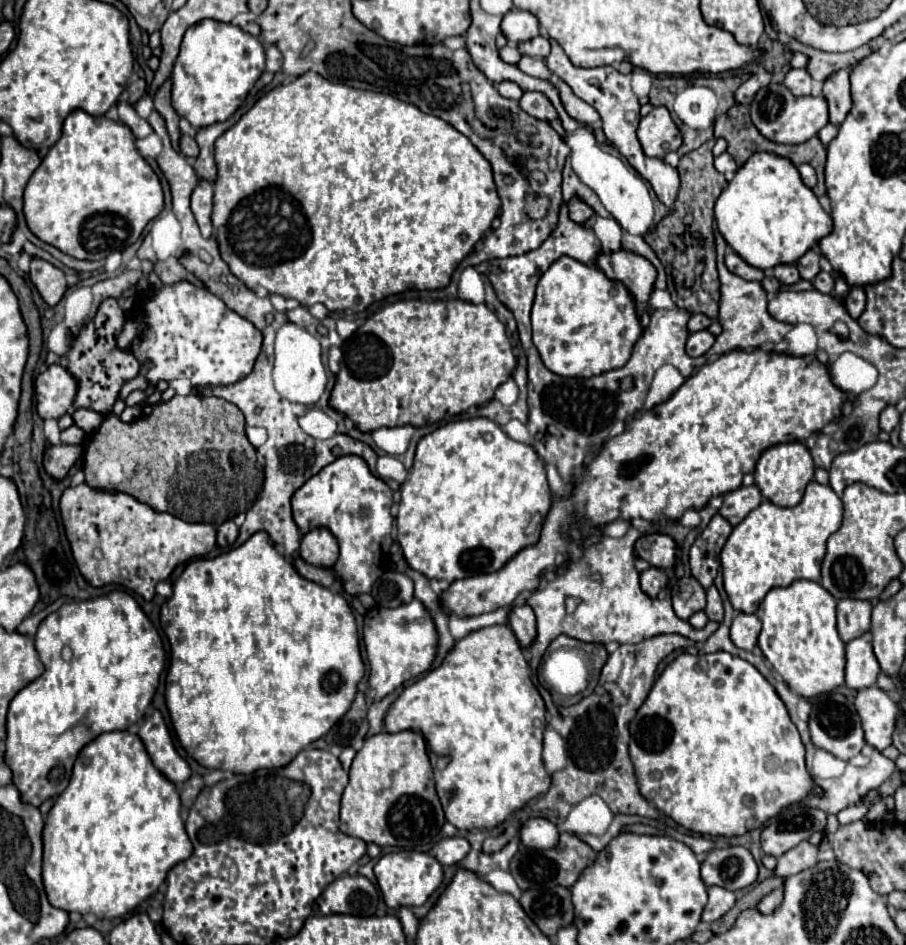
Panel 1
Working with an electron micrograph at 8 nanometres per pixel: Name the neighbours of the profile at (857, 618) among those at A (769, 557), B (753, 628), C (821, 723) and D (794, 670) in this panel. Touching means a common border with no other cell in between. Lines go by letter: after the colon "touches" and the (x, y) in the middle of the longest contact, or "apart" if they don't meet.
A: apart
B: apart
C: apart
D: touches (836, 624)

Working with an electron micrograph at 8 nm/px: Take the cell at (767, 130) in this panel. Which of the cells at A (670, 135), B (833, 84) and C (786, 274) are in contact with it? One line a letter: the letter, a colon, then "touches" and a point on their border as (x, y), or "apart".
A: apart
B: touches (827, 106)
C: apart

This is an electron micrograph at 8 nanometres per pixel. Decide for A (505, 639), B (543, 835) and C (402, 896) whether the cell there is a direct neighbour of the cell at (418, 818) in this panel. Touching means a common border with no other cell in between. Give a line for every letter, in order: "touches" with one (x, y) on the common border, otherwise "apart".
A: touches (437, 795)
B: apart
C: touches (407, 850)

